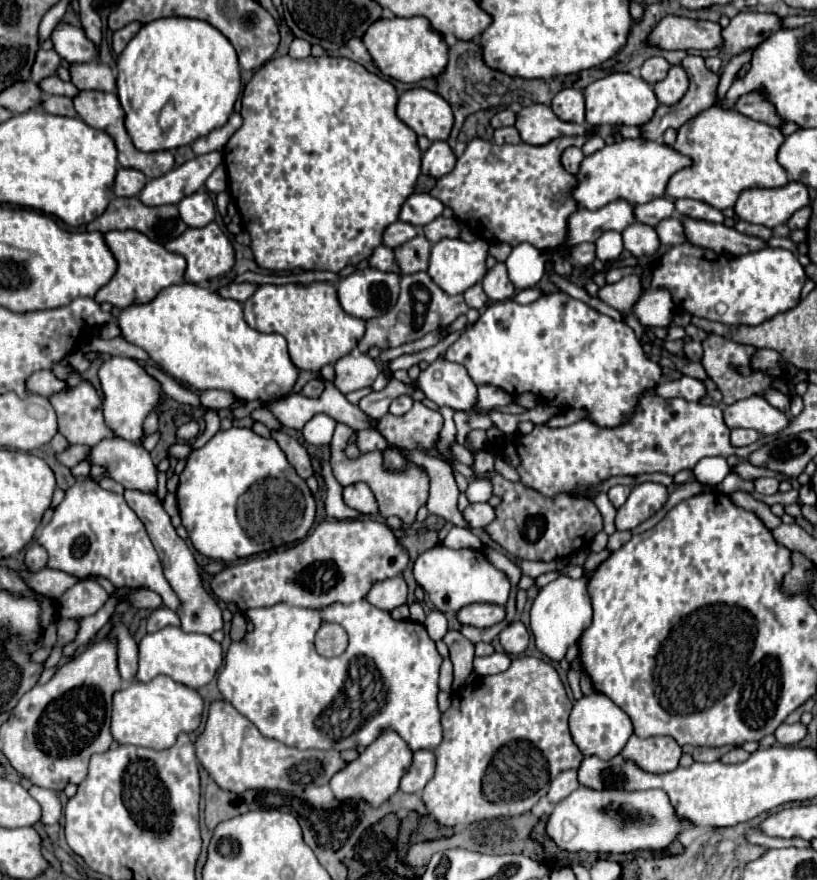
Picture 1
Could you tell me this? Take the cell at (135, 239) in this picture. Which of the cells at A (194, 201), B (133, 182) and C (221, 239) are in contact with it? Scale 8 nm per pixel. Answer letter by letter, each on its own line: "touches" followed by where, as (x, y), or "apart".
A: apart
B: apart
C: touches (178, 254)

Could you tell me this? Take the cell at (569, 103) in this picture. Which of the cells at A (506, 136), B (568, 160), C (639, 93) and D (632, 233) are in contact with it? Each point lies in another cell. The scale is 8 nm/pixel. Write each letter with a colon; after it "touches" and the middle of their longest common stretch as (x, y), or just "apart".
A: apart
B: apart
C: touches (585, 106)
D: apart

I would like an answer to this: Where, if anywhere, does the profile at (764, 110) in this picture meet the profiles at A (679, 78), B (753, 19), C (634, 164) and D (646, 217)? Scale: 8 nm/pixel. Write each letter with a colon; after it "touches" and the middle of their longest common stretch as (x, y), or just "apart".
A: apart
B: apart
C: apart
D: apart

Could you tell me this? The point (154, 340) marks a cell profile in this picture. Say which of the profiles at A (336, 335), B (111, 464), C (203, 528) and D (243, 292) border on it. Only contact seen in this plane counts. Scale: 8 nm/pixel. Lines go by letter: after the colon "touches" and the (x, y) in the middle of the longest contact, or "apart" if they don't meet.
A: touches (268, 333)
B: apart
C: apart
D: touches (229, 298)

